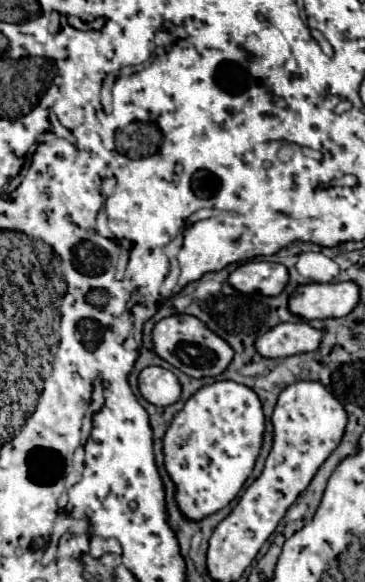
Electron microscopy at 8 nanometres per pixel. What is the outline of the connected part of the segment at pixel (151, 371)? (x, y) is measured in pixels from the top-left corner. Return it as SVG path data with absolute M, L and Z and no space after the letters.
M145 367L139 373L139 391L149 403L165 407L179 399L181 385L179 379L169 369Z

